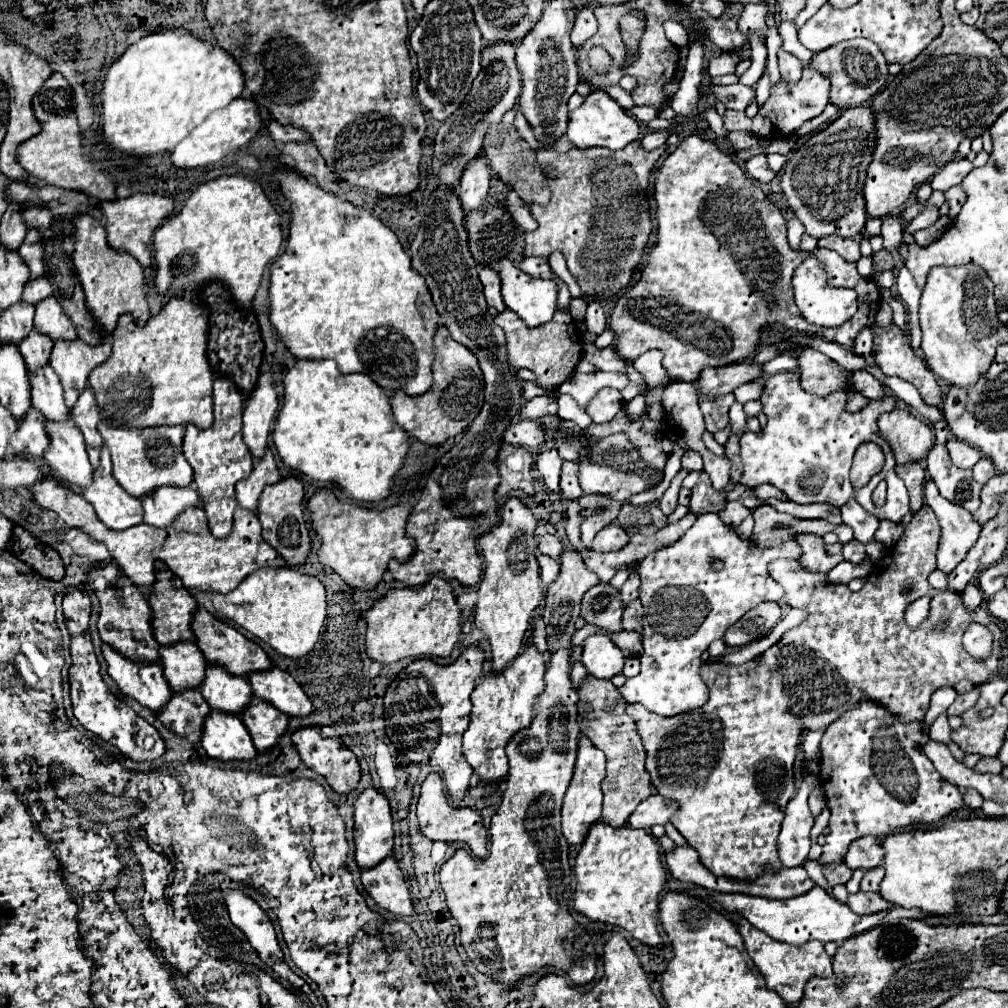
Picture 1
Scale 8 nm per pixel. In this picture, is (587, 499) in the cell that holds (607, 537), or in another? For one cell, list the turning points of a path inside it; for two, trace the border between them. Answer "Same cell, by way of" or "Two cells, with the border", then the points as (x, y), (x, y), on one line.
Two cells, with the border (591, 549), (592, 540), (594, 540), (596, 534), (600, 532), (602, 528), (608, 527), (610, 524), (616, 522)

